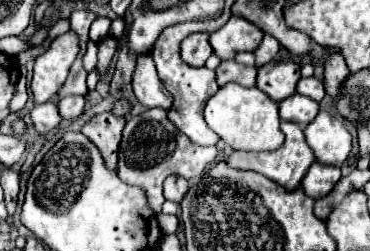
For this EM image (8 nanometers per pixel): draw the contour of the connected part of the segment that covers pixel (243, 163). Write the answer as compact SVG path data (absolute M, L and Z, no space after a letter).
M281 121L280 128L284 135L286 135L286 141L284 141L280 149L276 149L276 151L262 151L262 153L234 151L234 153L228 157L228 161L230 161L230 165L234 165L236 169L250 169L250 171L262 173L262 175L266 175L268 179L272 179L272 181L276 181L278 185L282 185L284 189L298 189L302 177L304 177L306 171L308 171L308 167L314 163L314 153L312 153L312 149L308 147L308 143L304 141L304 133L302 133L302 127L300 127L298 123Z

